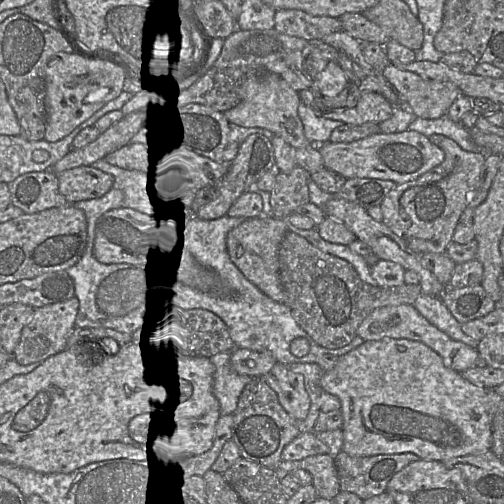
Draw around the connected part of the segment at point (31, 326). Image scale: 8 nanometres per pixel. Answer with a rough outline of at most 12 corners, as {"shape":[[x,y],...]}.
{"shape":[[76,296],[34,310],[13,358],[43,362],[66,349]]}

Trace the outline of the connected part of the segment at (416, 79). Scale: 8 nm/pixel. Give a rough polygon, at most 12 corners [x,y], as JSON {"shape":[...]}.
{"shape":[[391,63],[382,73],[416,118],[447,116],[463,95]]}

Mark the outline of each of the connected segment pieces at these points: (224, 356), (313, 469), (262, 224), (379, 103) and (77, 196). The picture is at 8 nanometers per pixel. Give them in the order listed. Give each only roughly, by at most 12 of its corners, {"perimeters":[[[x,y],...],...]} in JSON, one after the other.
{"perimeters":[[[231,352],[210,359],[220,414],[234,415],[252,378],[232,369]],[[328,453],[276,468],[308,471],[318,497],[333,500],[341,491],[334,458]],[[246,218],[227,235],[231,261],[262,293],[283,301],[283,219]],[[362,93],[343,112],[325,109],[320,116],[343,124],[380,124],[394,106],[380,93]],[[93,166],[58,174],[68,203],[98,199],[114,177]]]}

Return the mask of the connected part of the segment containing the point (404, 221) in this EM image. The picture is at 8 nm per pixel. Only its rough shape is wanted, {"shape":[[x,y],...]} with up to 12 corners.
{"shape":[[428,138],[442,164],[398,184],[382,223],[418,255],[446,254],[484,153]]}

